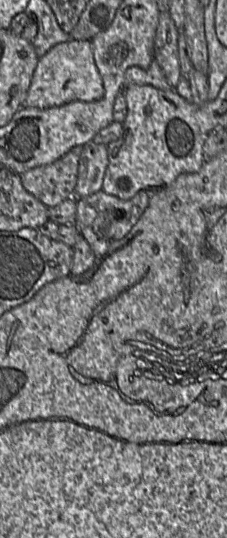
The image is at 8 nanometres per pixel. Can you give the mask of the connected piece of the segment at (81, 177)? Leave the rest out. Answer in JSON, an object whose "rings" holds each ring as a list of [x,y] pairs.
{"rings":[[[90,141],[82,147],[77,182],[74,189],[74,197],[76,198],[82,198],[101,191],[109,162],[106,145]]]}

